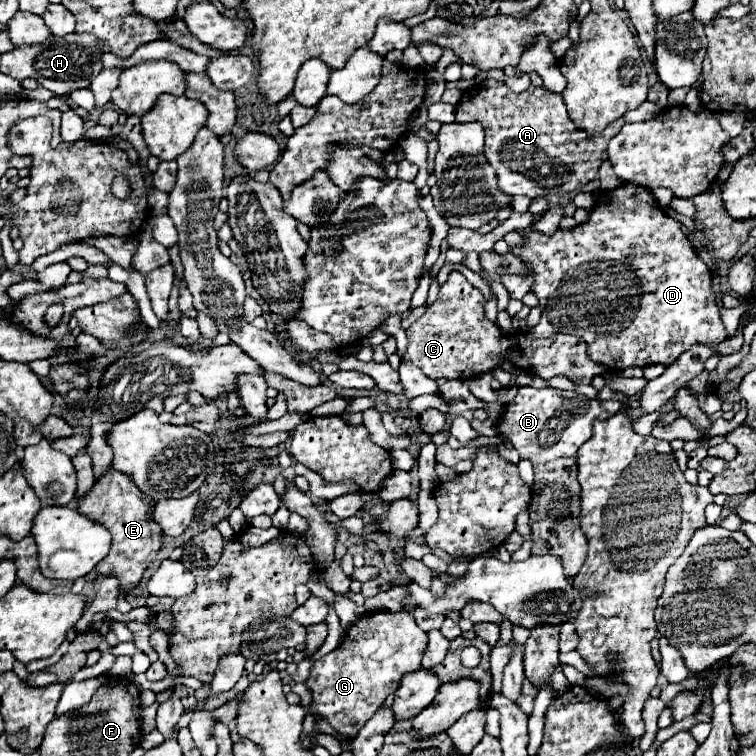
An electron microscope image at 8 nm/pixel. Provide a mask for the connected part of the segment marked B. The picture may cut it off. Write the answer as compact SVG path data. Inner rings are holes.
M520 387L518 389L518 395L514 397L514 401L510 403L510 405L506 405L506 411L504 411L504 415L502 415L502 425L500 425L500 431L510 439L510 443L518 449L518 453L520 453L520 457L522 459L530 459L534 465L538 465L538 463L548 463L548 461L554 461L554 459L560 459L560 457L576 457L576 453L578 453L578 449L582 447L582 443L586 443L590 437L592 437L592 423L596 421L596 419L608 419L608 415L614 415L616 411L614 411L614 407L612 407L612 411L602 411L602 407L600 407L600 401L596 401L596 399L588 399L586 395L580 395L578 391L558 391L558 389L534 389L534 387Z

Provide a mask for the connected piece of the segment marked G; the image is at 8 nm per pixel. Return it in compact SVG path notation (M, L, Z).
M408 611L366 613L352 625L342 643L312 663L306 687L312 693L310 713L326 719L346 739L354 739L356 731L382 707L386 697L396 691L402 675L420 669L428 635L416 625Z

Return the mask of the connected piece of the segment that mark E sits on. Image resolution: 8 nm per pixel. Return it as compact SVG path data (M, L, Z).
M108 469L102 479L90 489L90 493L80 499L78 511L94 523L104 525L112 535L110 553L96 565L98 575L114 575L120 583L122 593L130 593L142 579L146 567L154 561L160 545L162 545L162 531L152 519L152 499L136 489L136 485L122 475L120 471Z

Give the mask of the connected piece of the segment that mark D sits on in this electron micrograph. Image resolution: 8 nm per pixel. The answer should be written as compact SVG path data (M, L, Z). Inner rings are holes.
M622 183L598 197L586 223L568 231L558 229L552 237L538 231L524 235L524 243L512 247L512 253L526 265L520 275L534 273L530 291L540 301L542 321L530 329L532 339L550 337L554 333L574 333L586 341L588 357L610 371L656 363L668 365L696 343L722 343L728 335L714 301L712 273L690 241L680 237L680 231L682 225L656 205L646 187ZM614 263L620 265L618 273L614 273Z

